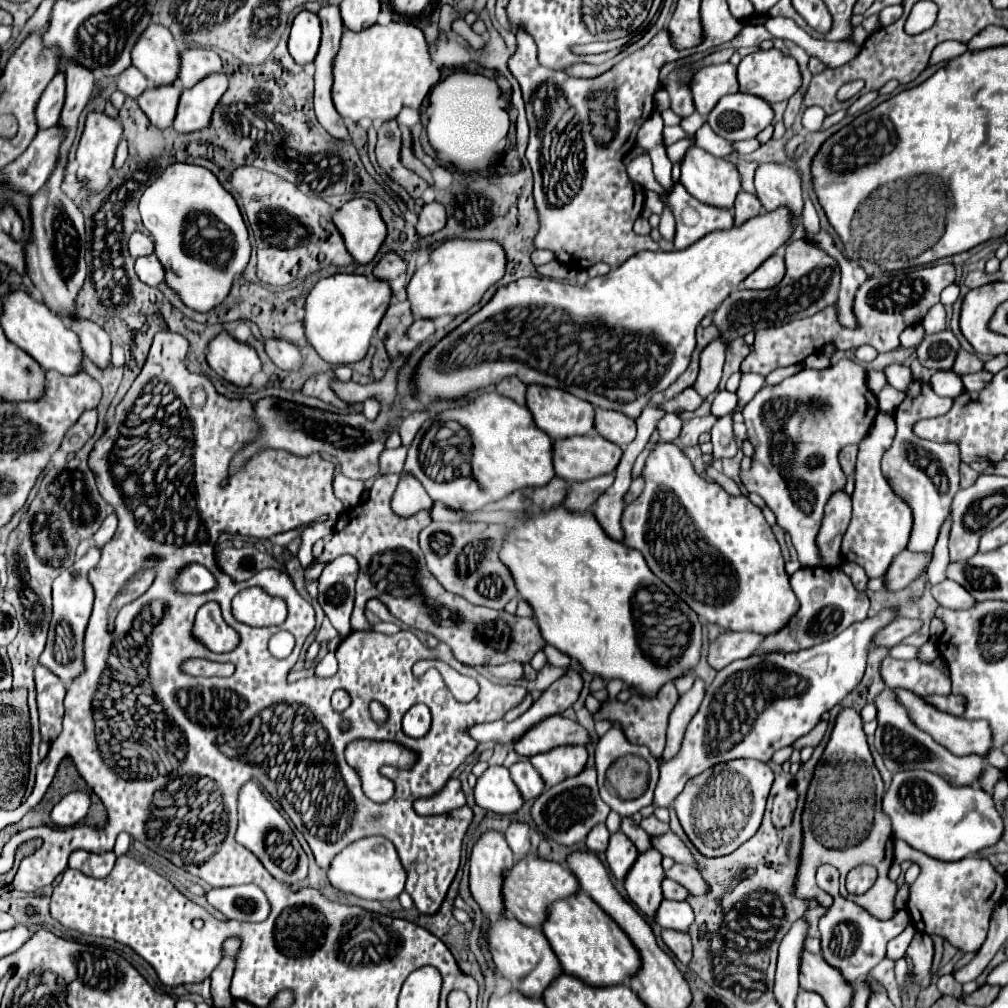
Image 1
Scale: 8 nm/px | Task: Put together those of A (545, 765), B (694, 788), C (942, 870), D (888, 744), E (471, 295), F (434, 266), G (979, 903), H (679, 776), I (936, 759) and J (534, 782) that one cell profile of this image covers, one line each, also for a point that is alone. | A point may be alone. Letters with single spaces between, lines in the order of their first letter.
A
B
C G
D I
E F
H
J

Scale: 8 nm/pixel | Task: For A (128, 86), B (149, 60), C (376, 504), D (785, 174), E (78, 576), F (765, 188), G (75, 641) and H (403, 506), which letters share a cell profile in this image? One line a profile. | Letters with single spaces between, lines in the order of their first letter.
A
B
C
D F
E G
H

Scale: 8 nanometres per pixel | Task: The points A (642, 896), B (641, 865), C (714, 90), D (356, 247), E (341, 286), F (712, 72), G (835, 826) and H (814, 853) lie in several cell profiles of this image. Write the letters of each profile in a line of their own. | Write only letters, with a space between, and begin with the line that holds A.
A B
C F
D
E
G H

